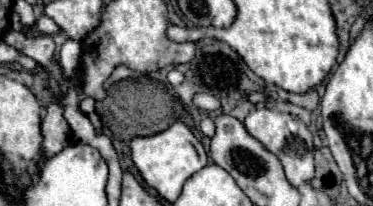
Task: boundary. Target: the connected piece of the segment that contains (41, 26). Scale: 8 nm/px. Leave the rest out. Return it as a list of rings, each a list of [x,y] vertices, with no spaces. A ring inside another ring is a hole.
[[[40,16],[40,20],[36,20],[36,24],[30,28],[34,32],[42,32],[42,34],[60,34],[62,30],[58,30],[58,26],[54,26],[54,20],[52,18],[46,18],[46,16]]]

